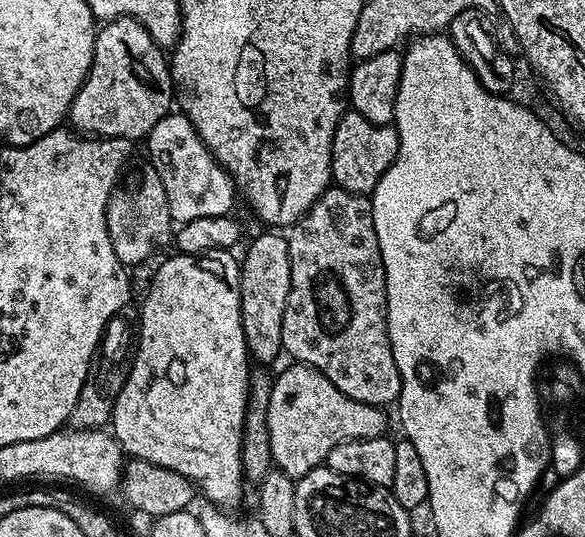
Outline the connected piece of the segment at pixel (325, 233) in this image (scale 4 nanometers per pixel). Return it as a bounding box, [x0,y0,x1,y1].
[282,187,400,407]

